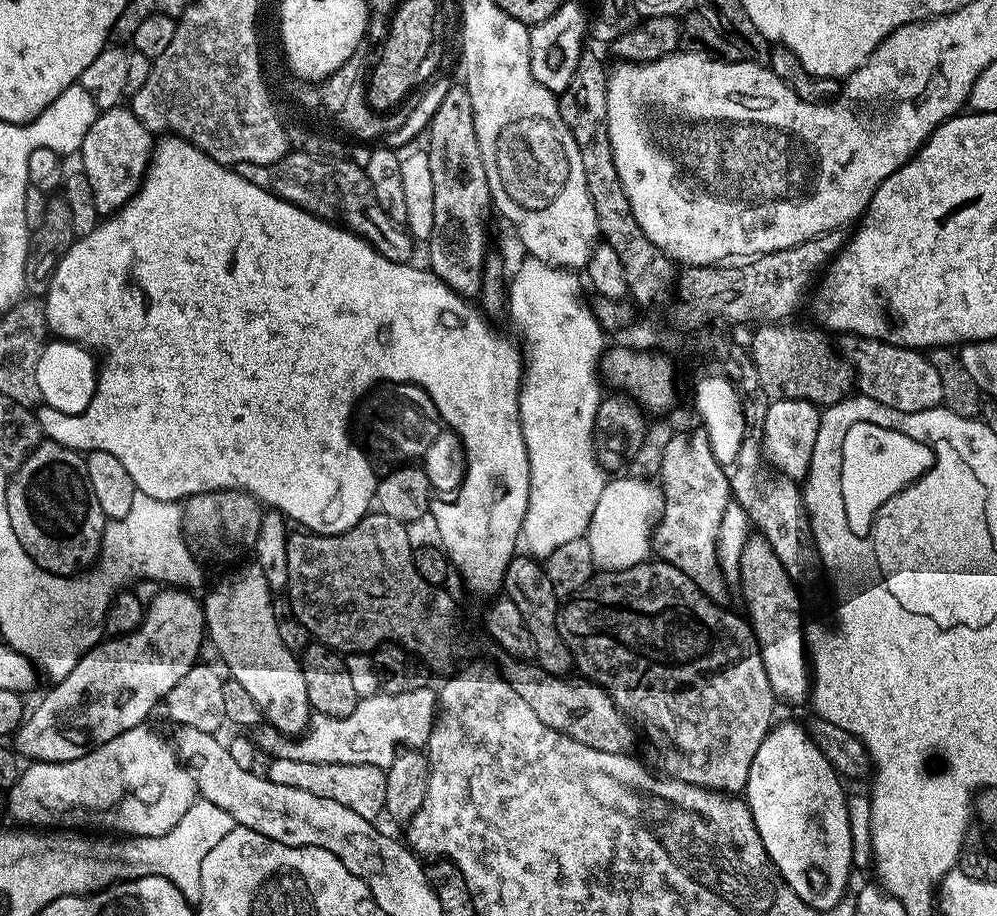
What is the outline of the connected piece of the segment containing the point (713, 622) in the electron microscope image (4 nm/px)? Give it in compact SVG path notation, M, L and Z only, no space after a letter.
M649 558L643 564L630 566L626 570L593 575L592 581L565 604L568 605L565 608L563 605L558 612L560 634L564 637L564 645L572 651L575 667L580 667L579 675L591 680L593 684L602 685L625 716L636 722L641 720L646 727L664 735L664 749L660 752L660 760L668 767L667 775L673 780L706 788L710 792L743 793L750 778L750 762L754 762L758 746L762 746L769 728L773 727L772 707L777 707L778 704L776 696L772 693L770 678L766 678L766 666L762 662L760 645L756 643L752 625L747 619L743 615L735 616L732 612L723 612L720 609L721 605L711 600L689 576L682 574L682 570L659 558Z

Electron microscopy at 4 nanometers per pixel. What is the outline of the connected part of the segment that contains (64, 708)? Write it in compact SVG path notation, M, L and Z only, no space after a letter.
M175 586L165 587L163 590L157 591L156 597L144 609L144 621L137 626L137 628L126 633L124 636L113 636L105 639L103 642L91 648L83 658L74 666L74 670L70 670L70 674L59 677L55 681L56 684L40 701L36 704L36 709L29 711L25 715L23 724L16 729L14 733L15 747L20 748L64 748L64 752L56 752L54 759L58 762L70 762L74 758L82 758L90 750L94 750L98 746L102 746L106 742L110 742L110 738L118 738L118 734L126 734L126 730L134 730L141 727L145 723L144 720L158 705L163 701L165 696L170 694L170 690L174 690L174 686L188 671L193 668L201 659L200 647L206 644L206 631L204 623L204 606L199 599L195 600L191 591L177 588Z

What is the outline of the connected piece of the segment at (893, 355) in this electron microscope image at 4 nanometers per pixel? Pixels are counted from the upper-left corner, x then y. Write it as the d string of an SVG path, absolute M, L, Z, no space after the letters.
M845 335L839 351L852 365L854 384L859 395L869 396L882 406L890 406L903 412L917 412L939 408L944 403L942 382L938 379L938 370L929 362L923 351L915 348L903 348L887 344L885 340L871 340L865 336Z

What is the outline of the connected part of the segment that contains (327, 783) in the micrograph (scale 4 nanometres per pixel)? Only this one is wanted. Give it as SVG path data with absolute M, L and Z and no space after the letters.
M290 758L281 760L269 759L266 775L270 782L279 782L281 786L294 786L298 790L310 790L310 794L318 794L322 798L330 798L334 802L342 802L342 806L350 806L354 814L362 814L362 818L376 822L384 812L386 802L386 771L369 764L319 764L318 762L298 762Z

